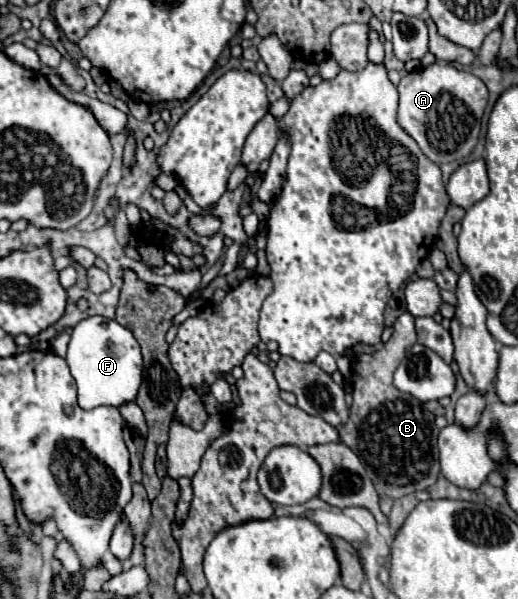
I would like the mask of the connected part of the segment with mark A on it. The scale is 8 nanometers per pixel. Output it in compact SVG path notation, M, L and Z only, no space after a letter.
M433 63L407 73L397 85L397 91L397 123L417 141L421 151L433 163L443 165L459 161L473 151L481 131L483 109L487 105L487 87L479 77L459 71L449 63Z

